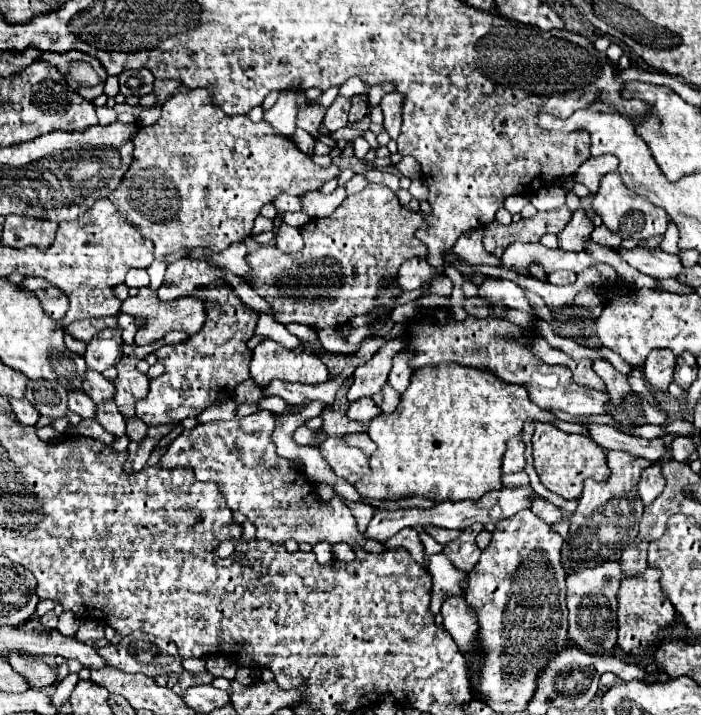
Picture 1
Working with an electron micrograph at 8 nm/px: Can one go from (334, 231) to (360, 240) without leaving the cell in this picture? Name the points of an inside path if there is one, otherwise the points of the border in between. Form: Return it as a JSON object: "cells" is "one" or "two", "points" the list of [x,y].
{"cells":"one","points":[[347,237]]}

